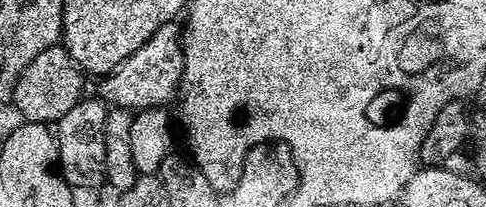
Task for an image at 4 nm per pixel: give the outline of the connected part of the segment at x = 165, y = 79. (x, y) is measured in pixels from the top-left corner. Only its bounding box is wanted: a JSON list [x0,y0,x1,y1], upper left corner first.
[99,21,184,109]

